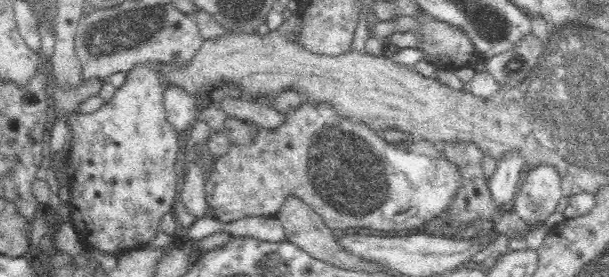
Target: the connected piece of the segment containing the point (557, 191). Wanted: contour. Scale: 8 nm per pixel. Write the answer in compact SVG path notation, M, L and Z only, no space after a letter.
M542 163L531 167L527 172L526 178L523 179L521 189L516 199L511 205L511 209L518 213L518 216L526 222L526 224L534 222L544 222L550 214L556 212L556 206L563 196L561 191L561 180L556 167Z

